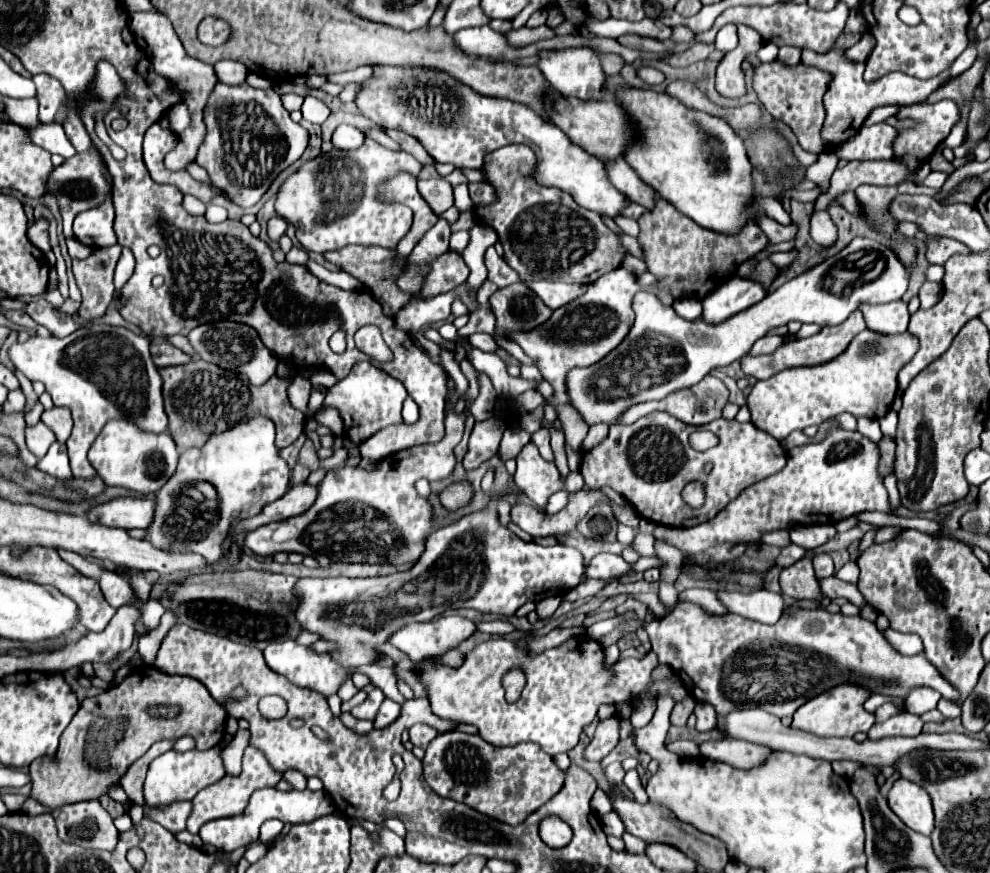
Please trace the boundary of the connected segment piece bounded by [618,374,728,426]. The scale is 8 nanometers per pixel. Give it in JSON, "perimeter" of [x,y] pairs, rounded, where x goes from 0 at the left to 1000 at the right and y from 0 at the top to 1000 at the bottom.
{"perimeter":[[[715,428],[711,435],[707,435],[705,440],[697,442],[697,444],[691,444],[691,447],[683,447],[679,449],[677,454],[673,454],[671,458],[665,458],[665,460],[648,460],[648,463],[642,463],[642,465],[636,465],[634,470],[630,470],[626,474],[626,483],[628,488],[634,488],[638,483],[642,483],[644,479],[653,477],[655,472],[661,472],[661,470],[671,470],[675,474],[679,474],[681,479],[689,481],[691,486],[701,486],[701,488],[709,488],[709,486],[715,486],[723,479],[727,479],[727,470],[729,465],[733,463],[735,458],[735,444],[725,435],[721,433],[719,428]]]}

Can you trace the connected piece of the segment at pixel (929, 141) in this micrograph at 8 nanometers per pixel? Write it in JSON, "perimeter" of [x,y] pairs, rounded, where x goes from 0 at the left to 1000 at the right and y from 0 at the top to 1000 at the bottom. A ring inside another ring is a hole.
{"perimeter":[[[949,115],[945,119],[913,121],[907,135],[923,135],[929,140],[921,149],[908,150],[903,163],[903,181],[911,184],[911,178],[919,176],[920,170],[934,170],[925,173],[930,175],[925,178],[940,178],[970,137],[970,125],[964,115]]]}

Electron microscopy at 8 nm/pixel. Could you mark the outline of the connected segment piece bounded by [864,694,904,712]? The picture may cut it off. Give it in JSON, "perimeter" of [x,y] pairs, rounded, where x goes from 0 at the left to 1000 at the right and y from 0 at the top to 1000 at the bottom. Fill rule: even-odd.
{"perimeter":[[[881,795],[881,797],[873,804],[873,813],[875,813],[875,816],[883,816],[887,809],[891,809],[891,806],[893,806],[893,804],[897,804],[897,802],[905,804],[907,809],[913,809],[907,800],[893,800],[893,797],[889,797],[889,795]]]}

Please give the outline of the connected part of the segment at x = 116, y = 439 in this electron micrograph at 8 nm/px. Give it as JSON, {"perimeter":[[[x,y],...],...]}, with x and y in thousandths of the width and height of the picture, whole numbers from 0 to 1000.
{"perimeter":[[[109,483],[89,515],[89,527],[109,557],[123,557],[139,566],[158,566],[178,541],[182,518],[172,497],[141,497],[133,483]]]}

